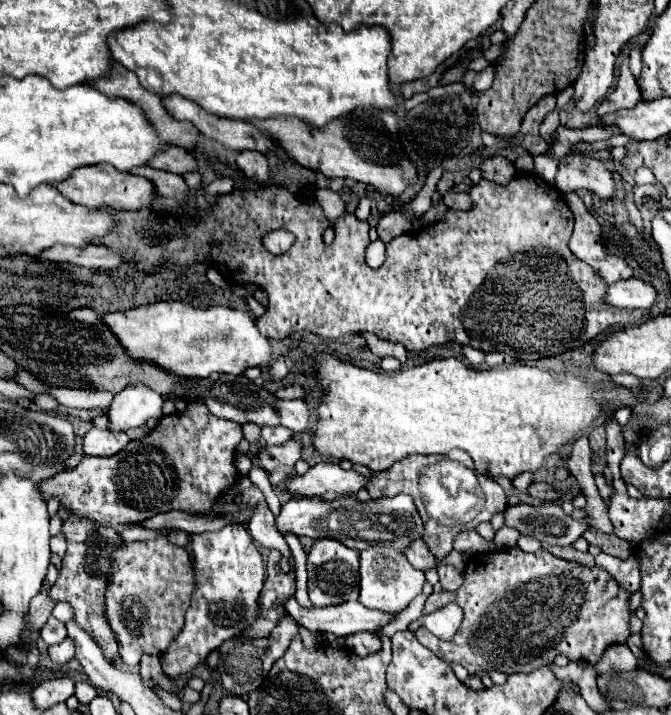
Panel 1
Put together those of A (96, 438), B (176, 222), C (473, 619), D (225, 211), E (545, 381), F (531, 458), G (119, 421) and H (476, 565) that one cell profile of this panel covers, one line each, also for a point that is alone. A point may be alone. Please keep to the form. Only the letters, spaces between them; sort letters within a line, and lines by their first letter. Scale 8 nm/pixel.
A
B D
C H
E F
G

